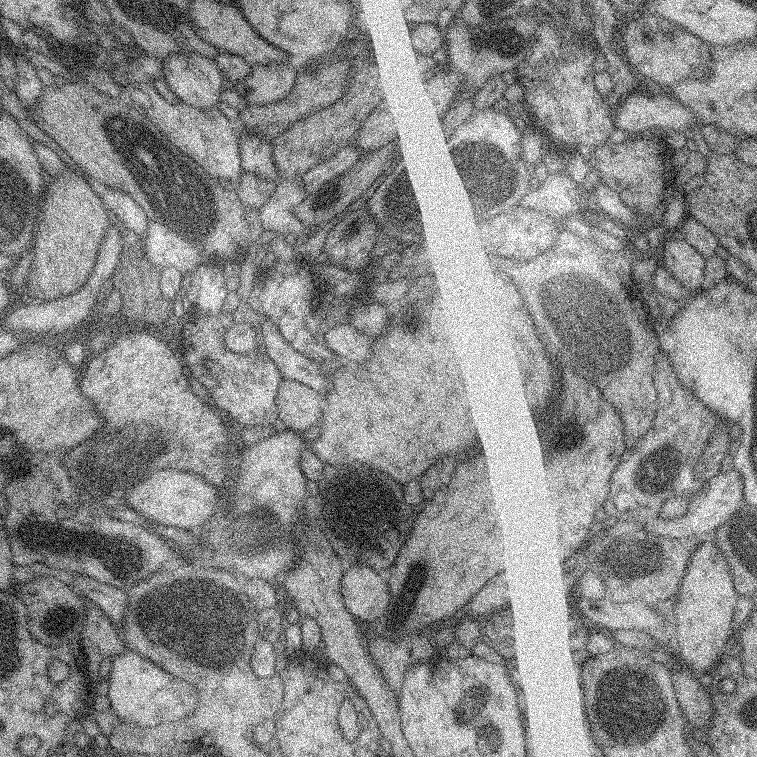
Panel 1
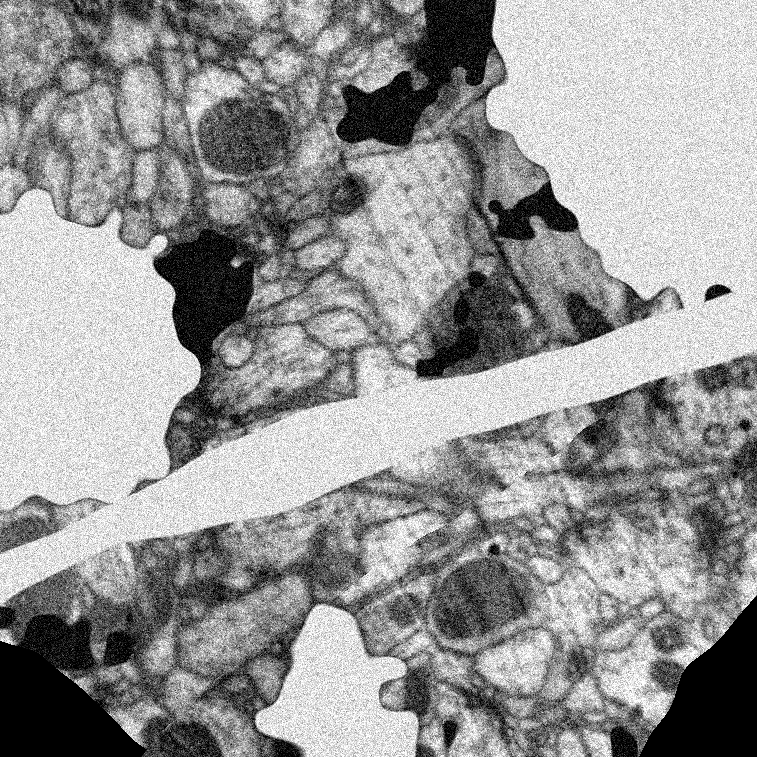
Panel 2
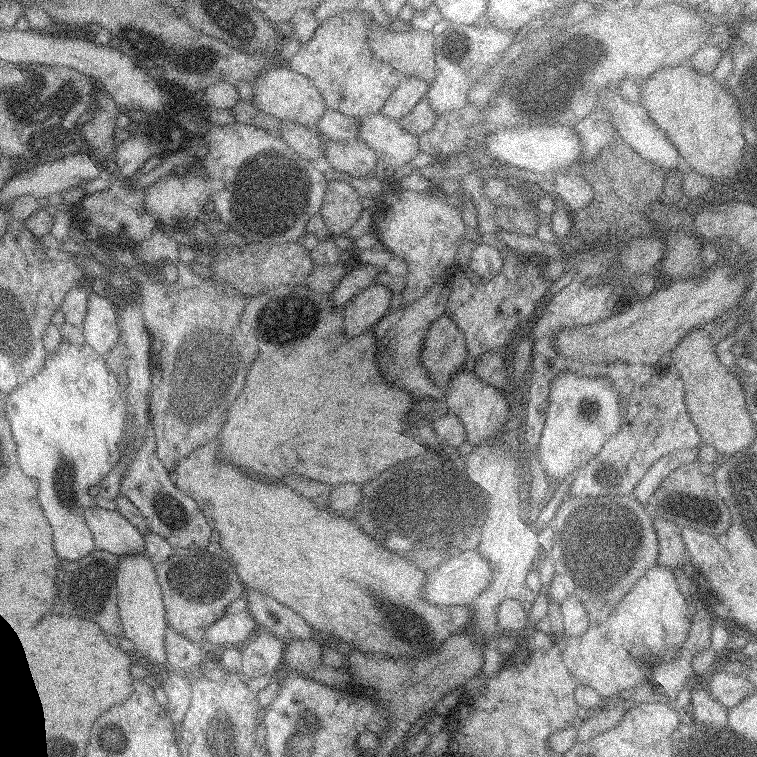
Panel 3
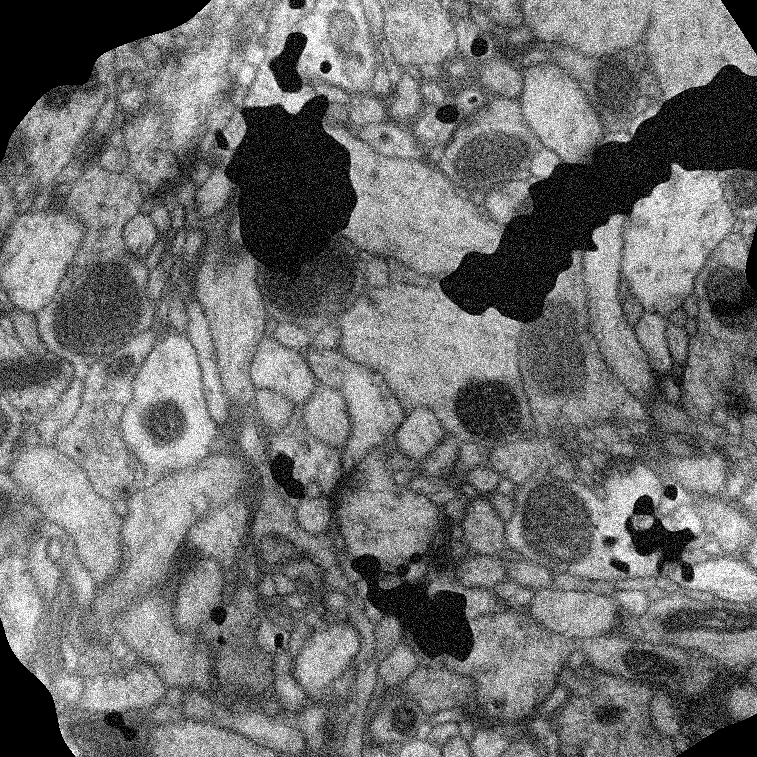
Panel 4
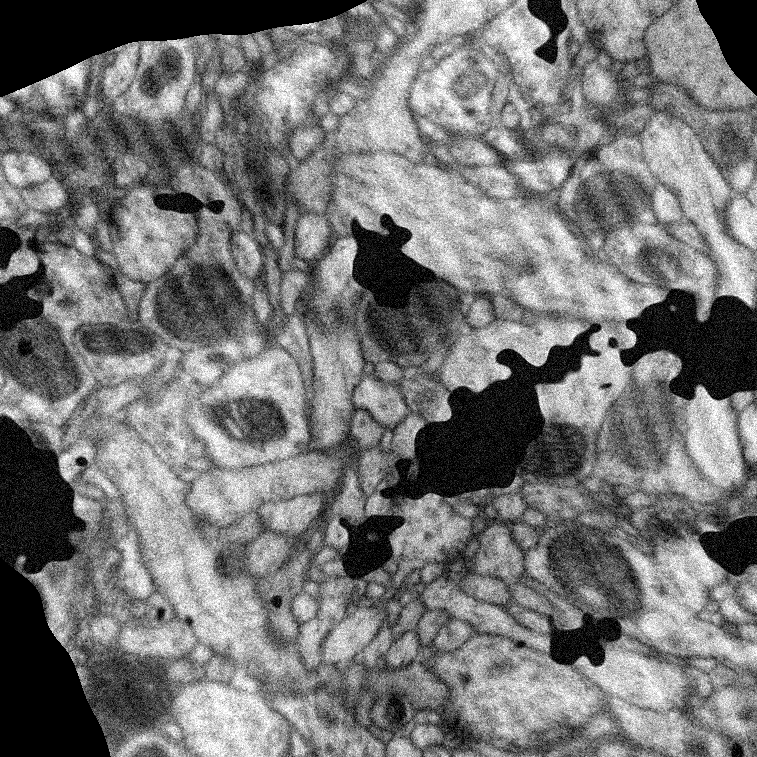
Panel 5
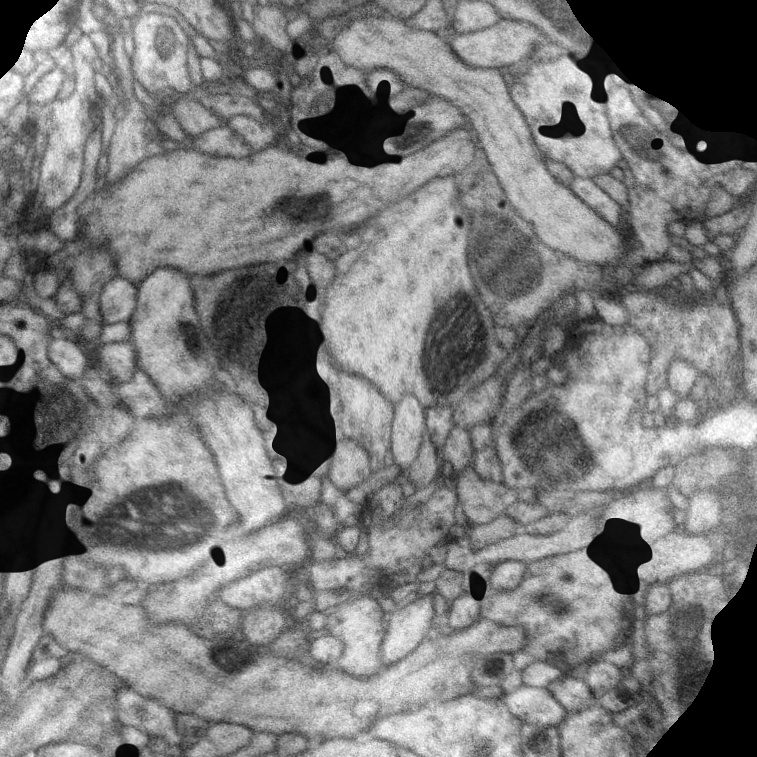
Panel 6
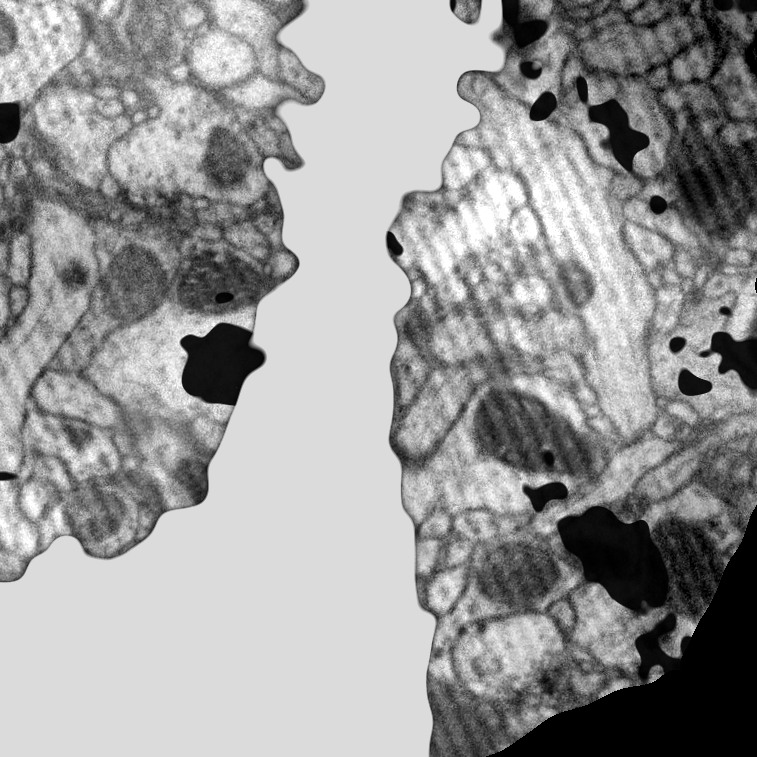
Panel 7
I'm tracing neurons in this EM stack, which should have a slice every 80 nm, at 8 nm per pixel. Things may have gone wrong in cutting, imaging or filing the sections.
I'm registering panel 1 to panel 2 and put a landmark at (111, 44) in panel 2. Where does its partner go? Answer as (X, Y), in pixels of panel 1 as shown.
(470, 43)

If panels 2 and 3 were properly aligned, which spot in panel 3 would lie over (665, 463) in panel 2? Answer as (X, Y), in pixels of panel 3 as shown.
(413, 702)

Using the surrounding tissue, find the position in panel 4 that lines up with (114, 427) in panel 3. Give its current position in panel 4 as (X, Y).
(626, 255)

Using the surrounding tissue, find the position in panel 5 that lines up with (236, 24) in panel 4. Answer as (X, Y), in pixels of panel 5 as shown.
(329, 49)

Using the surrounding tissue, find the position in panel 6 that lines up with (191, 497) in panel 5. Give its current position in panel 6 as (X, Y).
(147, 619)

